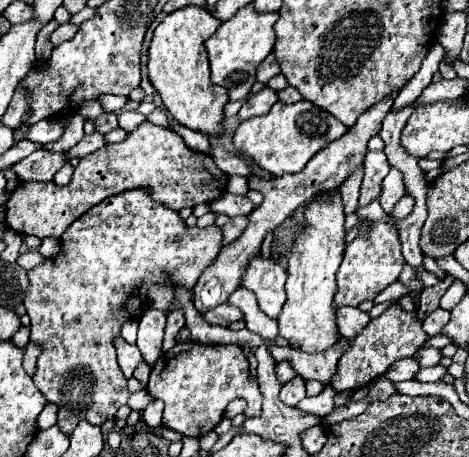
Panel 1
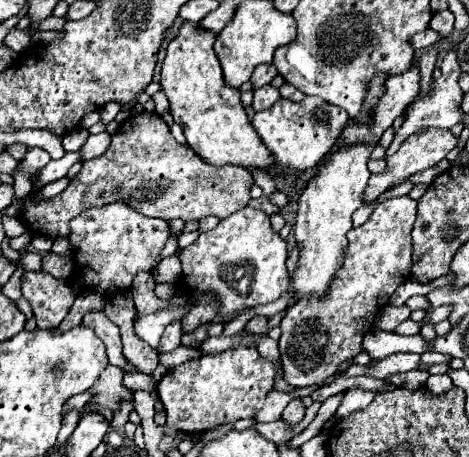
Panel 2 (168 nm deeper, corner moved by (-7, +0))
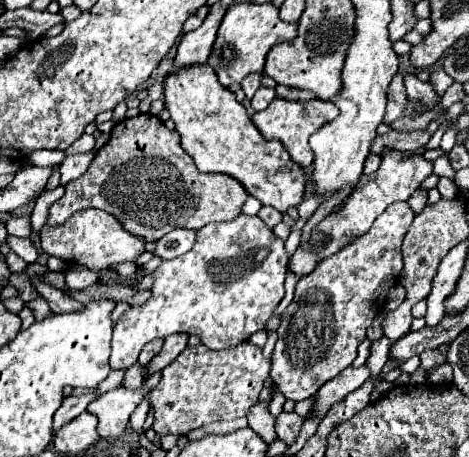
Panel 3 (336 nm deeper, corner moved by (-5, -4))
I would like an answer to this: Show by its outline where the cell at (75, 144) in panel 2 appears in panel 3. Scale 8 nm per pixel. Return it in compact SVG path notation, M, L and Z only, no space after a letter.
M34 151L32 155L28 155L28 163L38 167L50 167L50 165L62 163L64 157L66 157L64 151Z

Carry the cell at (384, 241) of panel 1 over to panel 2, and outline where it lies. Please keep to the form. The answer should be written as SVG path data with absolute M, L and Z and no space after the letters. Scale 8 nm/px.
M392 197L384 203L380 203L370 219L348 231L350 245L346 249L346 259L342 263L342 269L336 273L336 281L332 283L330 291L324 297L304 297L304 301L296 301L292 307L286 309L282 317L282 337L278 341L280 353L282 353L282 367L284 367L284 379L294 387L308 387L318 385L330 375L336 373L338 365L354 355L360 353L362 337L368 329L374 327L372 321L376 321L376 313L382 305L388 303L388 297L408 279L408 269L412 269L412 225L416 221L416 209L418 203L404 197Z

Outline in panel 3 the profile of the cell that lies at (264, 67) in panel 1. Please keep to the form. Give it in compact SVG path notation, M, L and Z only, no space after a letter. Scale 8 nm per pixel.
M250 73L248 77L242 79L240 87L242 87L242 91L246 93L246 99L252 99L252 95L256 93L256 89L260 87L260 79L262 79L260 73Z

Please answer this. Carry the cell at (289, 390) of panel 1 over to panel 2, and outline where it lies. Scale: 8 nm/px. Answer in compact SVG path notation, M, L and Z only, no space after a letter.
M296 397L296 399L292 399L292 401L288 403L288 407L284 409L282 419L284 419L286 423L300 423L300 421L304 419L304 411L306 411L306 407L302 405L302 399Z

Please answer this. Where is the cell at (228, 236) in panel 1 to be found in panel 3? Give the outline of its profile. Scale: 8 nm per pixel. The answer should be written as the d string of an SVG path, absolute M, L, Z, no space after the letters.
M236 217L224 223L210 223L196 231L194 247L170 261L162 261L156 271L152 271L152 287L150 299L140 305L128 309L114 325L112 335L112 355L110 369L128 369L138 361L140 349L152 339L164 339L172 333L188 333L198 335L202 345L208 349L224 349L236 347L238 343L248 341L248 337L256 331L266 329L268 319L272 317L276 305L284 297L284 279L288 267L288 253L284 249L284 241L278 239L270 227L260 217Z

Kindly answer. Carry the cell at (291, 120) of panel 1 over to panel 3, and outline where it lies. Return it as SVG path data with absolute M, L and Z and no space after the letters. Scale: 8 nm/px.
M276 97L264 111L258 111L252 117L252 121L266 139L282 141L282 145L288 149L294 163L298 163L302 167L310 167L314 155L312 155L312 149L308 145L308 139L314 131L318 131L318 127L332 121L336 115L338 115L338 107L332 105L330 101L312 99L312 101L298 101L296 103L296 101L286 101L286 99Z

